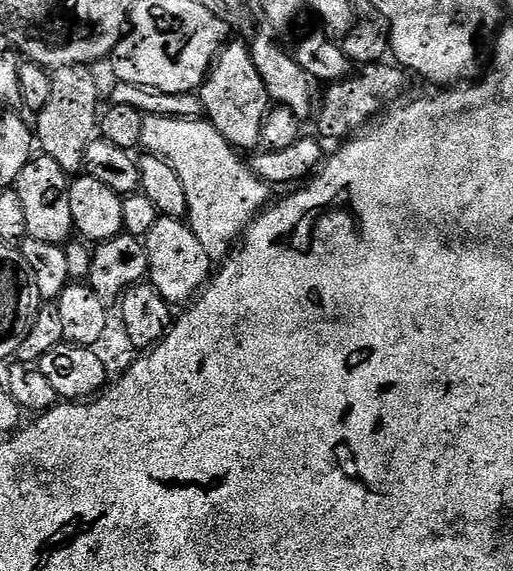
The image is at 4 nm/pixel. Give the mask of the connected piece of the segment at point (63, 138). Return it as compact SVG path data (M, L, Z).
M72 65L52 70L53 86L47 99L47 107L43 107L35 117L35 141L40 152L55 159L55 163L59 163L59 167L63 167L63 171L70 175L80 174L84 170L87 147L99 133L97 100L101 93L97 90L93 72L88 65Z

